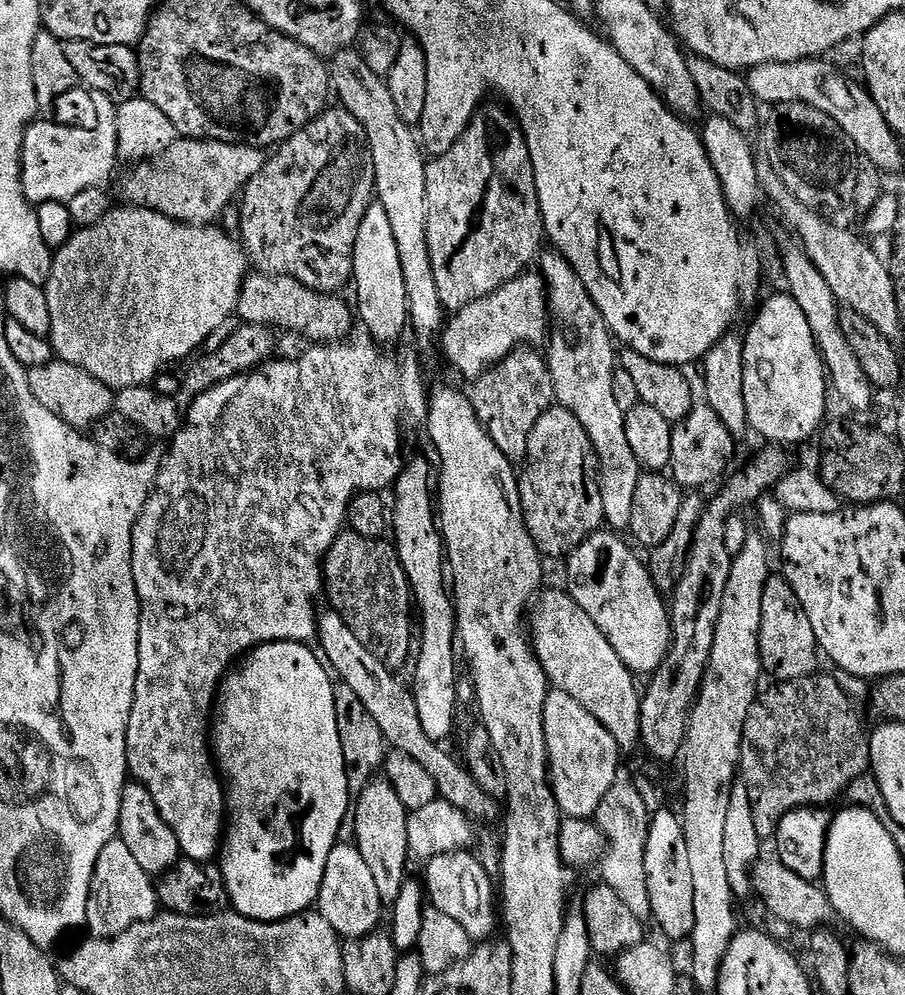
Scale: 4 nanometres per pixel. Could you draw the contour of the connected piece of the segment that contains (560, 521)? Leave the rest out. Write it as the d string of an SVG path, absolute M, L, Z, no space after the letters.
M553 406L530 430L528 458L519 473L520 501L526 530L541 557L567 558L605 523L600 469L590 434L569 408Z

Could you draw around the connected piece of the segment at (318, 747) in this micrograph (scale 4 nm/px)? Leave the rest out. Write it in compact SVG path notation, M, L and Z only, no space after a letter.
M276 640L273 644L262 644L259 648L251 649L227 673L226 679L218 689L219 700L214 708L214 723L210 728L210 748L214 753L215 763L218 765L218 772L226 789L226 831L218 853L218 867L226 882L231 907L239 915L251 920L265 922L287 920L290 916L299 916L300 913L309 911L319 901L322 878L326 874L326 858L330 858L330 850L338 842L338 830L342 826L350 803L346 761L343 758L342 743L338 736L338 725L335 722L334 680L325 661L315 651L312 653L310 649L308 644L295 644L289 640Z

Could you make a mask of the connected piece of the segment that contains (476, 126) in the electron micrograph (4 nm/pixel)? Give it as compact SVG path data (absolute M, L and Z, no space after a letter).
M503 107L492 108L488 116L477 114L473 116L468 124L467 130L446 150L446 154L429 159L426 170L426 202L428 203L428 221L426 222L426 234L428 235L428 249L432 259L432 269L436 275L436 284L440 287L440 298L444 301L445 307L450 310L459 310L466 304L473 304L476 300L486 298L490 293L496 292L506 282L510 282L516 276L524 275L528 264L541 255L542 247L540 243L545 243L546 233L544 230L544 219L540 213L540 203L538 202L538 190L534 182L534 166L530 162L530 150L524 137L523 130L520 129L520 122L511 111Z

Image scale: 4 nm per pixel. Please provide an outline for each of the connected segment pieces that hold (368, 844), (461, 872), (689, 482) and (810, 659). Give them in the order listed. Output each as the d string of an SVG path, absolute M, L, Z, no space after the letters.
M375 778L362 790L357 806L356 849L366 858L366 866L374 870L374 883L378 885L380 903L392 906L402 894L402 886L408 871L410 853L407 842L407 822L410 809L402 806L402 798L386 778Z
M468 850L442 853L429 859L426 866L428 870L422 878L431 907L454 918L473 942L487 941L496 924L498 928L498 888L482 866L479 855Z
M707 402L697 403L692 413L673 427L671 479L684 490L700 490L703 484L719 481L729 471L728 463L736 452L736 444L737 437L732 435L726 422L718 418L716 411Z
M769 575L766 590L762 590L762 626L760 627L760 666L777 681L797 680L817 675L821 671L822 653L818 638L814 638L814 626L798 602L798 594L783 575Z

